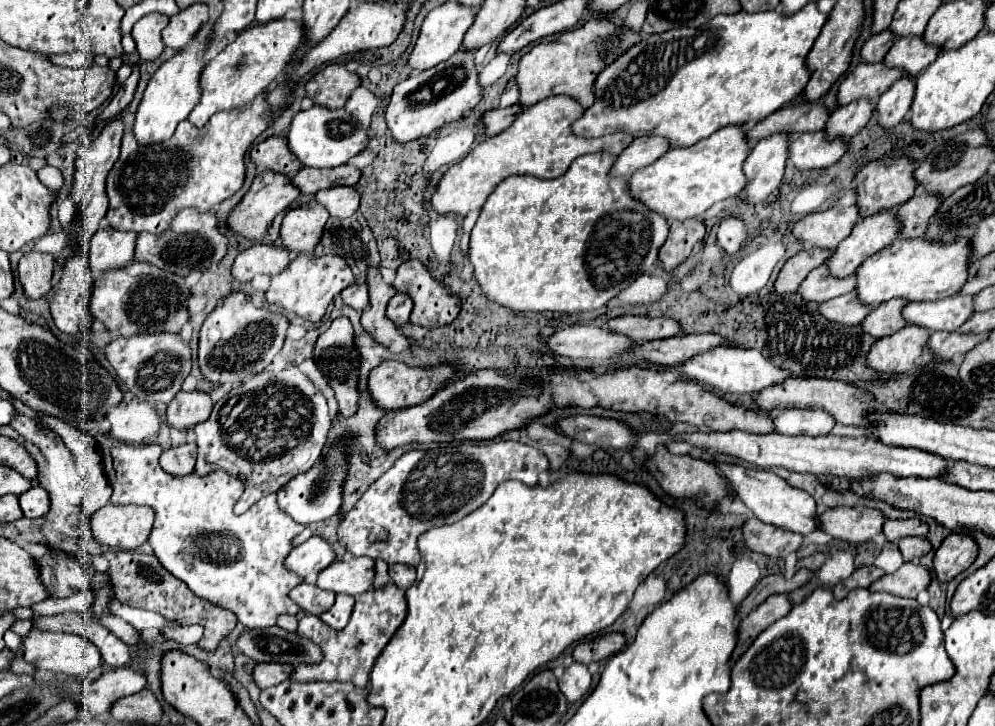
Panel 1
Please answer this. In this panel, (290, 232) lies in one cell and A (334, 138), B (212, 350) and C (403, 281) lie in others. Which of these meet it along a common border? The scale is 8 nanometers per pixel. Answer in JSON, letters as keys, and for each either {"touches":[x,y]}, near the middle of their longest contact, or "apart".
{"A":"apart","B":"apart","C":"apart"}

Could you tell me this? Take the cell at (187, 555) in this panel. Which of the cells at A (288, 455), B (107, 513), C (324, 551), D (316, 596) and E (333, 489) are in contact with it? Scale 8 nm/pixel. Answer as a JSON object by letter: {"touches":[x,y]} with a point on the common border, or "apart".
{"A":{"touches":[242,491]},"B":{"touches":[141,505]},"C":{"touches":[288,569]},"D":{"touches":[291,598]},"E":{"touches":[287,513]}}

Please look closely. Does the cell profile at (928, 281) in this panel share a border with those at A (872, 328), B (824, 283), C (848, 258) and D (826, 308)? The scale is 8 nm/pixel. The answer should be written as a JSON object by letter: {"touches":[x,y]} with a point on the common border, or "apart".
{"A":{"touches":[889,300]},"B":{"touches":[855,282]},"C":{"touches":[875,253]},"D":{"touches":[859,301]}}

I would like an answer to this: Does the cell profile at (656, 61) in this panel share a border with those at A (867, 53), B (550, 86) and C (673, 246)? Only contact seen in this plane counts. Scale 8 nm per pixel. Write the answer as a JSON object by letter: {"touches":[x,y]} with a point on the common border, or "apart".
{"A":"apart","B":{"touches":[605,66]},"C":"apart"}

